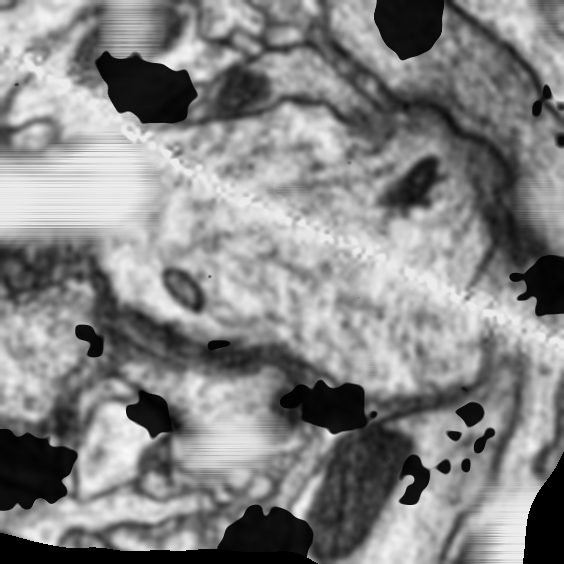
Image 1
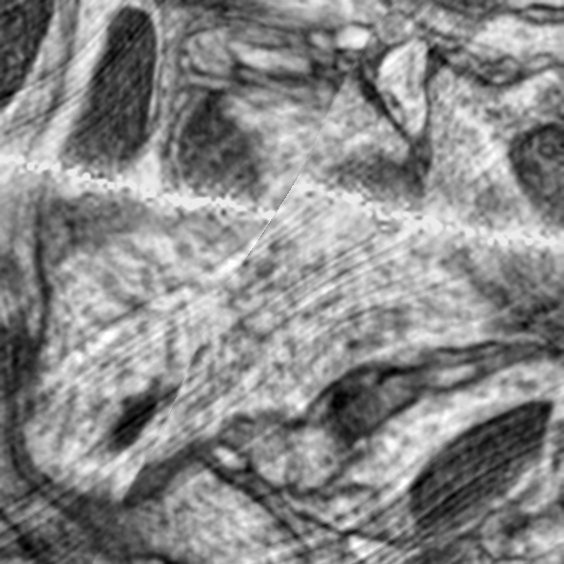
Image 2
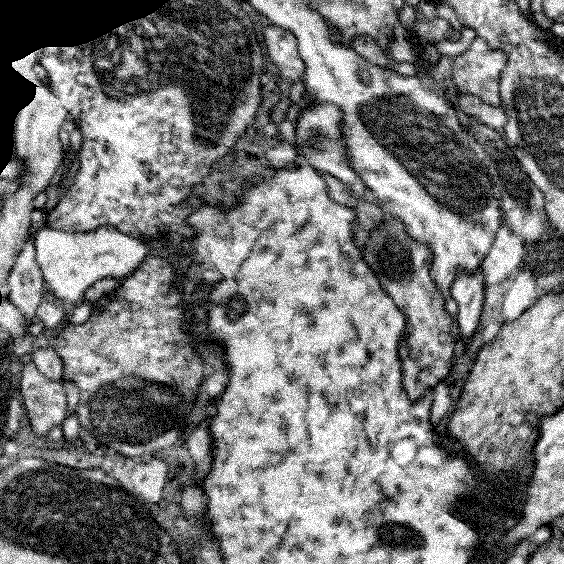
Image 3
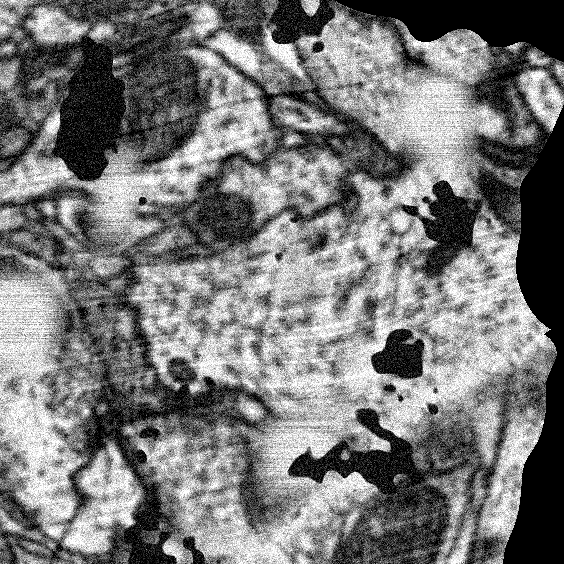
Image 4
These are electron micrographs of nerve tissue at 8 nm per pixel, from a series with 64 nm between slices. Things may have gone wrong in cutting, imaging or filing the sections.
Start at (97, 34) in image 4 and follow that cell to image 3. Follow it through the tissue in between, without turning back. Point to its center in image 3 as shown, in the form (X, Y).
(494, 118)

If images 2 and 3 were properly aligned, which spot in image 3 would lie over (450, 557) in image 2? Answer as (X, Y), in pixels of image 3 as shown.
(512, 169)

